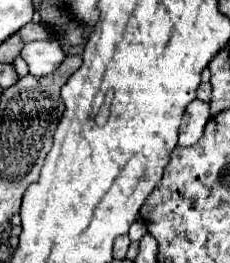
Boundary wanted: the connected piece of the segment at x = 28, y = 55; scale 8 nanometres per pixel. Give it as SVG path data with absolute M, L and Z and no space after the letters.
M39 40L25 44L21 50L21 58L27 62L29 74L45 76L63 62L65 54L55 40Z

